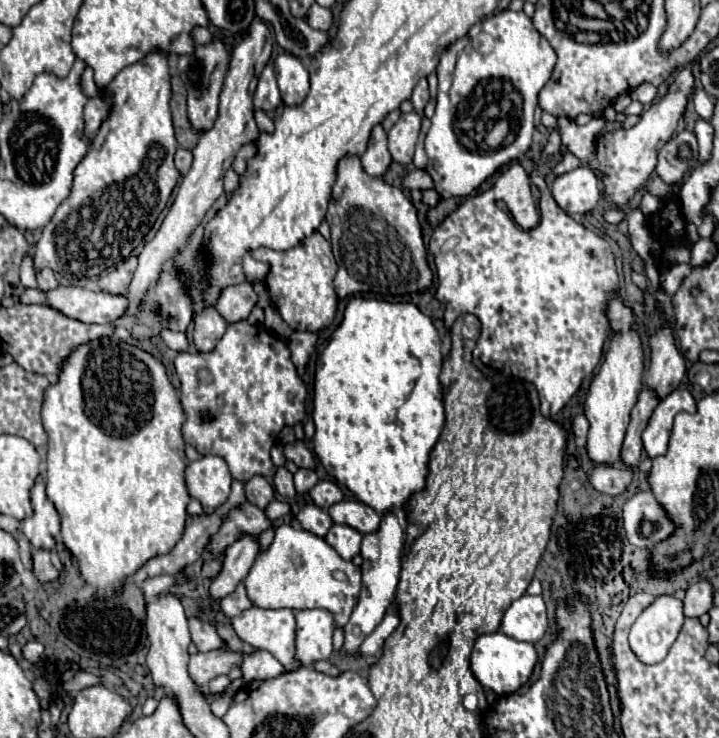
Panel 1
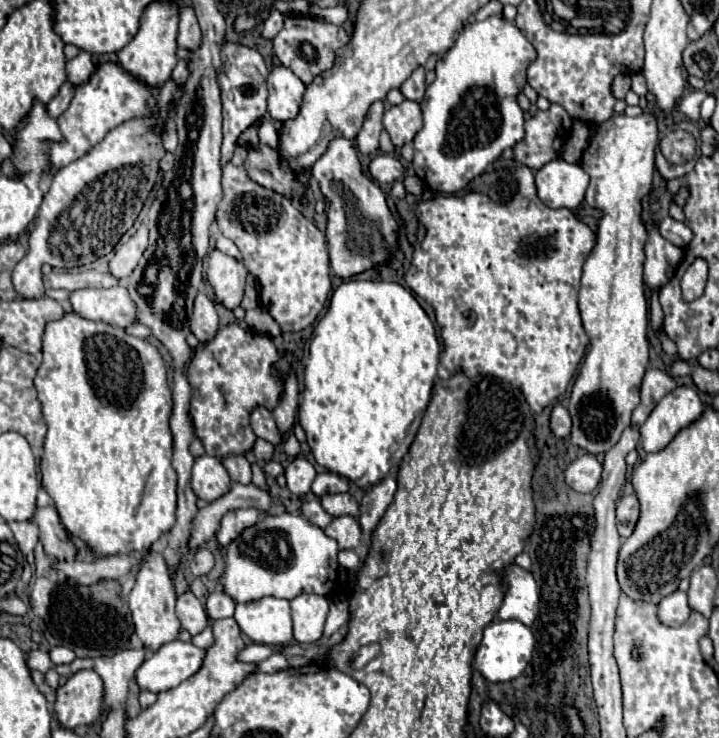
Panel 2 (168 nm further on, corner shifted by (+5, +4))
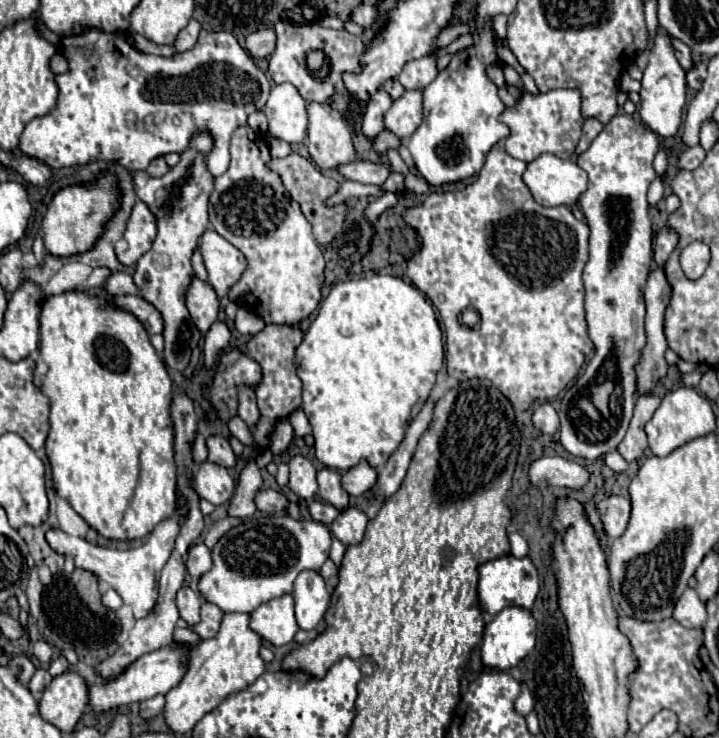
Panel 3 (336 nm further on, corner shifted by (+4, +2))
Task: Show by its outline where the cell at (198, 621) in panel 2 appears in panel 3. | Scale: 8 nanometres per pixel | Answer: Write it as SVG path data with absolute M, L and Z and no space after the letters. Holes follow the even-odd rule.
M188 585L180 587L178 595L176 595L176 603L178 603L180 617L188 625L198 623L198 617L200 617L200 595L196 591L192 591Z

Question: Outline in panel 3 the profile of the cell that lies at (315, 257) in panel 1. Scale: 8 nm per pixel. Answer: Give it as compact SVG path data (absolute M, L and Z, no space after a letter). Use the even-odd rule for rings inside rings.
M250 125L238 127L230 139L230 167L224 175L214 177L214 189L208 199L208 215L214 229L234 247L238 247L248 261L242 277L228 289L228 299L246 305L256 315L260 315L264 323L298 325L318 307L322 299L320 289L324 283L324 257L312 235L310 223L300 211L300 205L290 199L278 173L268 167L270 159L272 157L266 137L254 133Z

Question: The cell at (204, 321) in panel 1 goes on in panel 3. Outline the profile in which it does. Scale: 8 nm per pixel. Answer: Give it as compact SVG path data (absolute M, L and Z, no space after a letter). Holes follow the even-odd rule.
M192 275L192 281L186 291L186 307L192 315L194 325L202 333L206 333L210 329L210 325L218 319L220 301L218 301L214 287L208 281L202 281L196 275Z

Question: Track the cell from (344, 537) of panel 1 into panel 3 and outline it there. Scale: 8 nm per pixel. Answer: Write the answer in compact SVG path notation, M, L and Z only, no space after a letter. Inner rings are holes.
M346 507L340 511L340 515L334 519L330 525L330 531L336 539L340 539L344 545L356 545L362 541L364 531L366 531L368 517L364 511L356 507Z

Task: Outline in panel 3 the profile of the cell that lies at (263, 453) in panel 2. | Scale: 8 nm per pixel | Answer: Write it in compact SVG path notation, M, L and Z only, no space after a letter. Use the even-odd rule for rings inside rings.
M238 415L228 421L228 429L230 429L230 433L232 433L236 439L240 439L242 445L248 445L248 447L252 445L252 437L250 437L248 425L246 425Z

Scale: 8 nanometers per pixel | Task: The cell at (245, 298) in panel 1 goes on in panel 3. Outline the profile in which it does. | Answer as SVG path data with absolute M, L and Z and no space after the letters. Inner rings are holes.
M214 229L204 231L200 251L208 271L208 281L216 289L218 297L226 297L226 289L230 289L246 269L244 255Z

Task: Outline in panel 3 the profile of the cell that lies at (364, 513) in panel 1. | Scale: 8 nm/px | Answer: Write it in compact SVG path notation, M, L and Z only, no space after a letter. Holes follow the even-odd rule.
M324 467L324 469L318 471L316 479L318 479L318 491L316 491L316 495L322 501L334 505L338 511L342 511L342 509L348 507L348 493L342 489L342 483L340 483L342 475L340 475L340 471Z

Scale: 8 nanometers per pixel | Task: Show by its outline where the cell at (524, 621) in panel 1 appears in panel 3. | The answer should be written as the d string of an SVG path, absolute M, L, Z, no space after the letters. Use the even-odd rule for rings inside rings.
M504 555L498 559L490 559L482 565L478 565L478 599L480 607L488 611L490 615L496 615L502 611L506 605L522 605L526 609L532 609L532 603L538 595L538 573L536 567L532 565L530 557L514 557L514 555Z

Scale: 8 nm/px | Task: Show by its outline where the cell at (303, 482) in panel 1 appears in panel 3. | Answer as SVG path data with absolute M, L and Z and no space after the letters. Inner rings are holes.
M302 455L292 457L288 465L290 465L290 483L288 483L288 487L302 499L314 497L316 489L318 489L314 465Z

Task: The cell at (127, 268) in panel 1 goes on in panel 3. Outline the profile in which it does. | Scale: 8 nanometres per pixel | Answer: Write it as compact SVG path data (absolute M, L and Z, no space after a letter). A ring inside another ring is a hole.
M138 201L126 223L124 239L128 243L128 249L118 255L120 263L134 267L136 261L152 247L152 243L156 239L156 231L158 231L156 217L152 215L152 211L148 209L148 205L144 201Z

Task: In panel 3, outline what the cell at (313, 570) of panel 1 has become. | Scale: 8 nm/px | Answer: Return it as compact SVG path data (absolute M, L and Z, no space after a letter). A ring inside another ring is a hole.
M256 517L248 519L228 533L224 533L212 549L212 569L204 573L198 581L200 595L220 607L224 613L252 613L262 603L280 597L282 593L292 593L294 579L304 569L320 571L322 563L328 559L332 535L316 521L284 517Z

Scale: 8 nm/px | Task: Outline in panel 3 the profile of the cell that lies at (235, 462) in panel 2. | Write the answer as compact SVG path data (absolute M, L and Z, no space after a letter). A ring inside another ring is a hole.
M210 435L206 439L206 447L208 447L208 461L218 463L222 467L234 467L236 457L234 457L234 451L232 451L232 447L230 447L226 437Z

